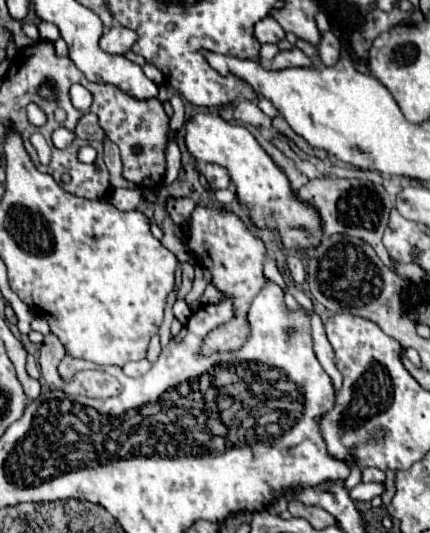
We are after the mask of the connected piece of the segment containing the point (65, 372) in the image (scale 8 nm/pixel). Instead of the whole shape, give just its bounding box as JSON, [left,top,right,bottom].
[59,356,93,378]

